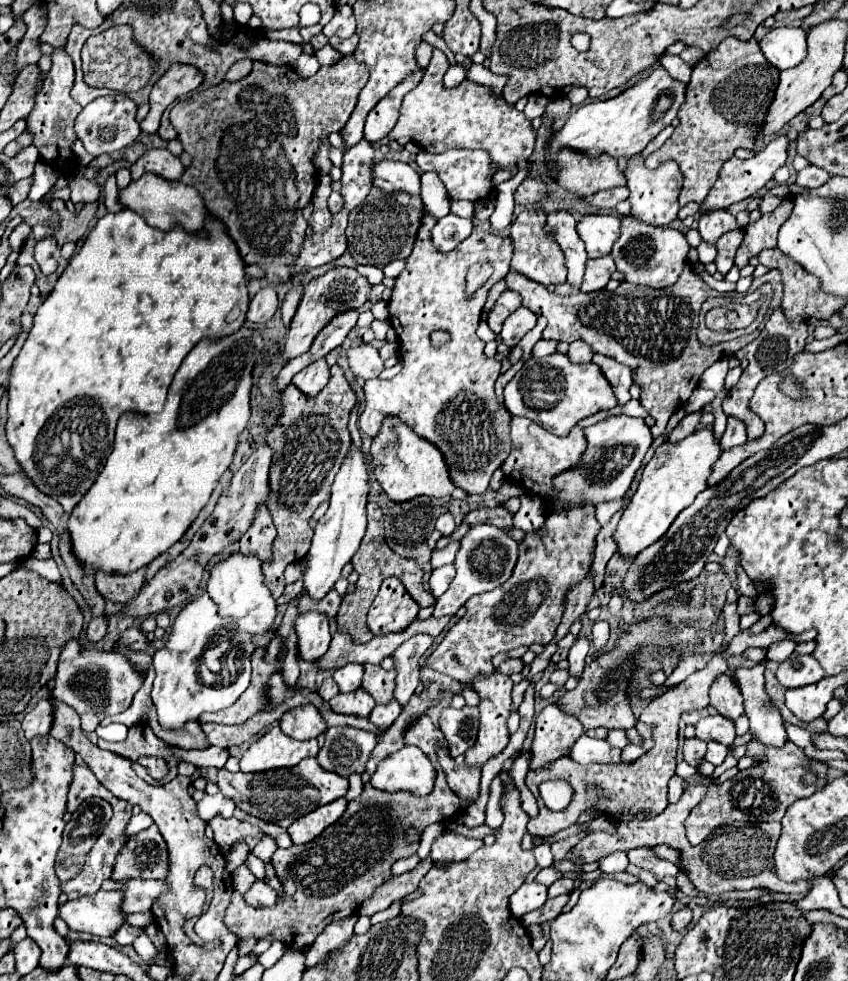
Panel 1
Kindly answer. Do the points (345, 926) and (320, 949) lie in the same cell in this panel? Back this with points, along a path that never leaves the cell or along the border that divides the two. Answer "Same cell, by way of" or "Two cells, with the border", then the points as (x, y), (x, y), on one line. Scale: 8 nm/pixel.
Same cell, by way of (339, 938)

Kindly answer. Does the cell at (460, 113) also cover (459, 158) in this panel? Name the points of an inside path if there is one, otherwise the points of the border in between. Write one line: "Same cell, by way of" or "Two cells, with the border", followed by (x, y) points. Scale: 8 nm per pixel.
Two cells, with the border (422, 150), (433, 154), (440, 154), (441, 152), (454, 149), (487, 151), (492, 158), (491, 166), (494, 173)

